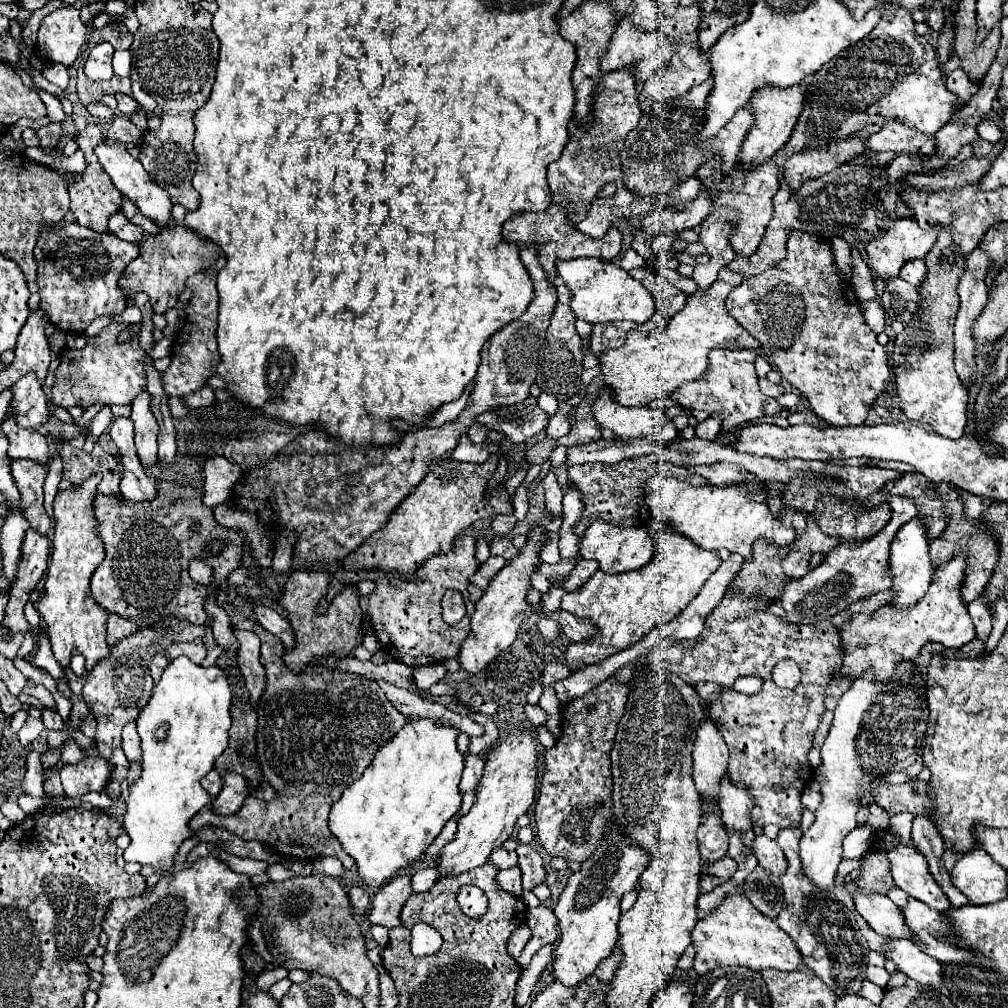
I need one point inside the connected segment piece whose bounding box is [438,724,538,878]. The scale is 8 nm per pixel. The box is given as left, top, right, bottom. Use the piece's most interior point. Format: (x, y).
(506, 791)

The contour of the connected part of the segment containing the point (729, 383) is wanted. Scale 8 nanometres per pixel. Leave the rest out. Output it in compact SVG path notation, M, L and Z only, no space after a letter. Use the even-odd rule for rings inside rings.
M712 350L708 354L708 374L698 378L692 384L678 388L672 394L672 400L688 410L704 410L710 416L720 416L722 420L722 434L736 430L738 426L758 420L762 416L776 416L784 412L784 408L774 400L760 392L758 376L754 372L754 360L758 358L756 350ZM694 388L694 394L692 394Z

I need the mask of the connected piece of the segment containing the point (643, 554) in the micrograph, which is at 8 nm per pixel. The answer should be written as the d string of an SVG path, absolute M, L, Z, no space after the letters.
M594 520L586 528L578 548L580 548L582 558L596 560L598 568L602 572L608 572L608 574L638 570L638 568L646 566L650 562L652 554L654 554L654 542L648 536L646 528L616 528L616 526L608 524L608 522L602 522L602 520Z

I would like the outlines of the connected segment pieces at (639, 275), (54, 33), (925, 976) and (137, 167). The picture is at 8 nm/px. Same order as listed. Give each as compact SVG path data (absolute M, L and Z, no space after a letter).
M640 268L640 270L634 270L634 278L636 280L640 280L642 284L644 284L644 288L654 296L654 304L656 304L656 310L654 310L654 314L650 316L650 320L648 322L644 322L644 324L634 324L634 322L624 322L624 326L618 326L620 330L618 332L624 332L624 338L626 338L626 332L628 330L638 330L638 332L648 332L648 330L652 330L652 328L656 328L656 326L662 326L664 322L668 322L676 312L680 312L682 308L684 308L684 304L686 304L686 294L682 294L676 286L672 286L672 284L668 284L664 278L660 278L656 272L652 272L650 268Z
M62 6L42 20L38 30L36 52L46 62L72 66L86 42L88 26L80 18L76 6Z
M886 940L884 948L886 948L886 958L894 960L898 968L904 974L908 974L908 978L928 986L938 986L944 982L944 972L940 962L924 954L910 940Z
M104 140L100 146L96 146L94 152L96 152L98 162L102 164L104 172L110 176L112 184L116 186L116 190L122 196L126 196L130 202L134 202L144 216L148 216L152 222L156 222L156 226L160 226L160 228L168 226L168 222L170 222L170 210L172 210L172 202L168 198L168 192L150 180L150 176L144 170L144 166L136 158L130 156L128 148L124 144L120 144L120 142Z

